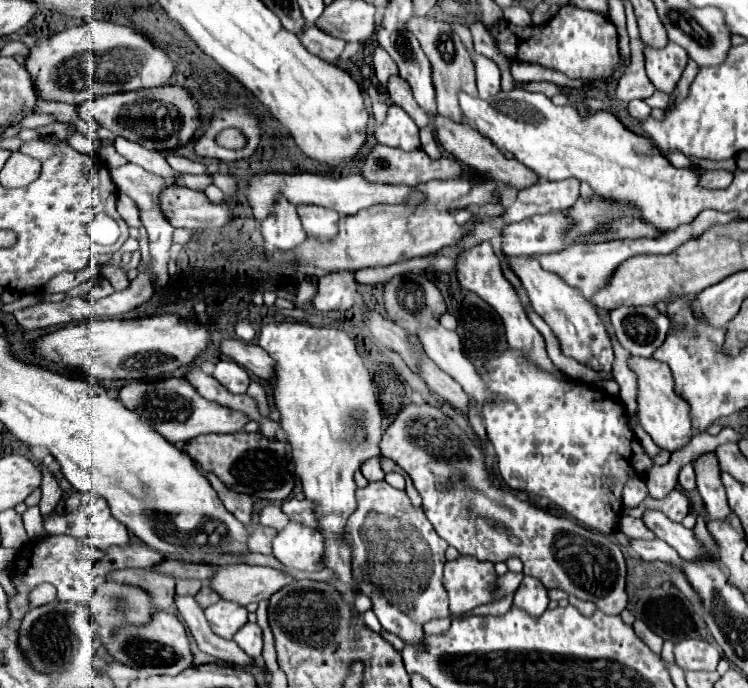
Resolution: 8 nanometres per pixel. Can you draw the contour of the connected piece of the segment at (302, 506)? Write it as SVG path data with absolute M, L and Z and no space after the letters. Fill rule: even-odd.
M290 498L282 504L282 512L292 520L292 522L300 522L304 526L312 526L316 528L316 518L312 516L312 504L308 504L308 500L296 500Z

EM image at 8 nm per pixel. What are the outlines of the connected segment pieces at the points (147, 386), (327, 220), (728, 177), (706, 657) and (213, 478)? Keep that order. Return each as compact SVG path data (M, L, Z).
M166 378L156 382L132 382L124 386L118 394L118 400L140 418L148 420L156 432L160 432L172 444L186 444L188 440L202 436L202 434L232 434L240 432L250 418L244 412L224 408L216 402L210 402L198 394L196 388L186 378Z
M298 208L304 232L318 240L332 240L338 232L338 212L326 208Z
M708 170L700 178L700 186L702 188L710 188L710 190L728 188L730 182L732 182L732 174L726 172L726 170Z
M686 638L674 646L676 664L682 670L716 670L720 652L706 640Z
M206 472L204 476L206 476L208 482L212 484L212 488L218 492L220 500L224 502L224 506L226 506L244 526L250 526L250 520L252 520L252 502L250 502L250 498L248 498L246 494L240 494L240 492L236 492L236 490L232 490L232 488L224 486L224 484L220 482L220 478L218 478L216 474L212 474L212 472Z

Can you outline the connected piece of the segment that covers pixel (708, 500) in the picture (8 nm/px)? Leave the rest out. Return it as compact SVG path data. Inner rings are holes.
M714 452L702 454L694 462L694 468L696 468L698 492L704 500L710 520L726 520L732 514L732 508L728 506L724 486L720 484L720 468Z

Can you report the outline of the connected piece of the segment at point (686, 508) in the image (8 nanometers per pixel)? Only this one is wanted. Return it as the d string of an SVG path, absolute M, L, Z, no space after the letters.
M672 490L664 500L654 500L654 498L648 498L644 504L629 509L623 505L622 514L625 516L632 516L635 518L642 518L646 510L660 510L664 512L670 520L674 522L682 522L686 518L686 514L690 512L690 504L688 504L688 498L680 492L680 490Z

